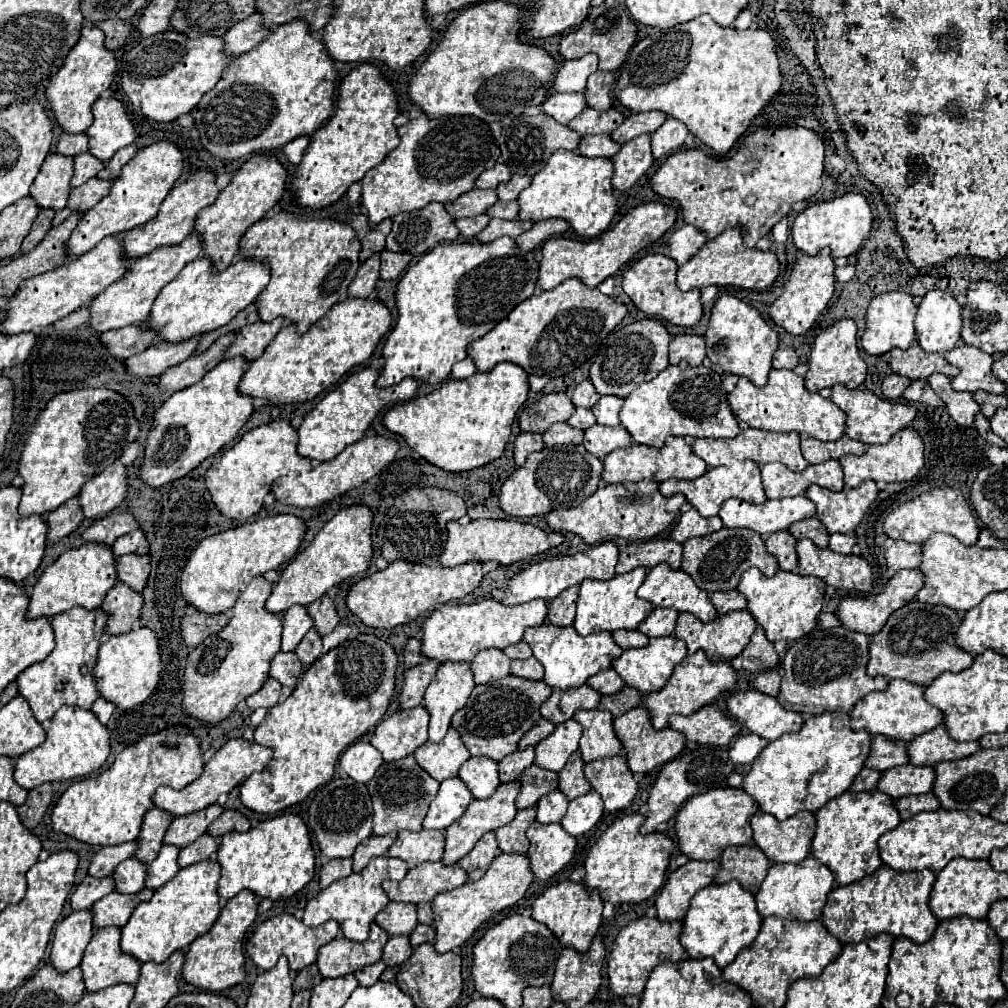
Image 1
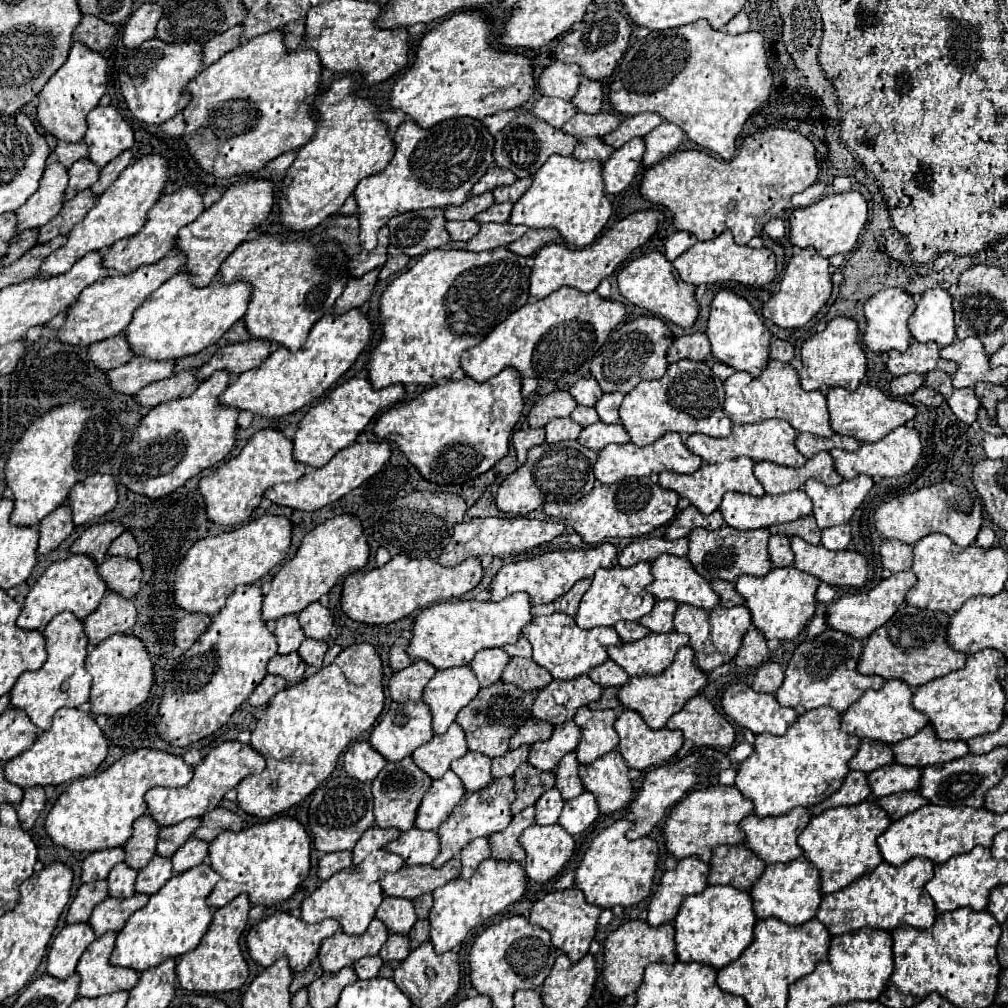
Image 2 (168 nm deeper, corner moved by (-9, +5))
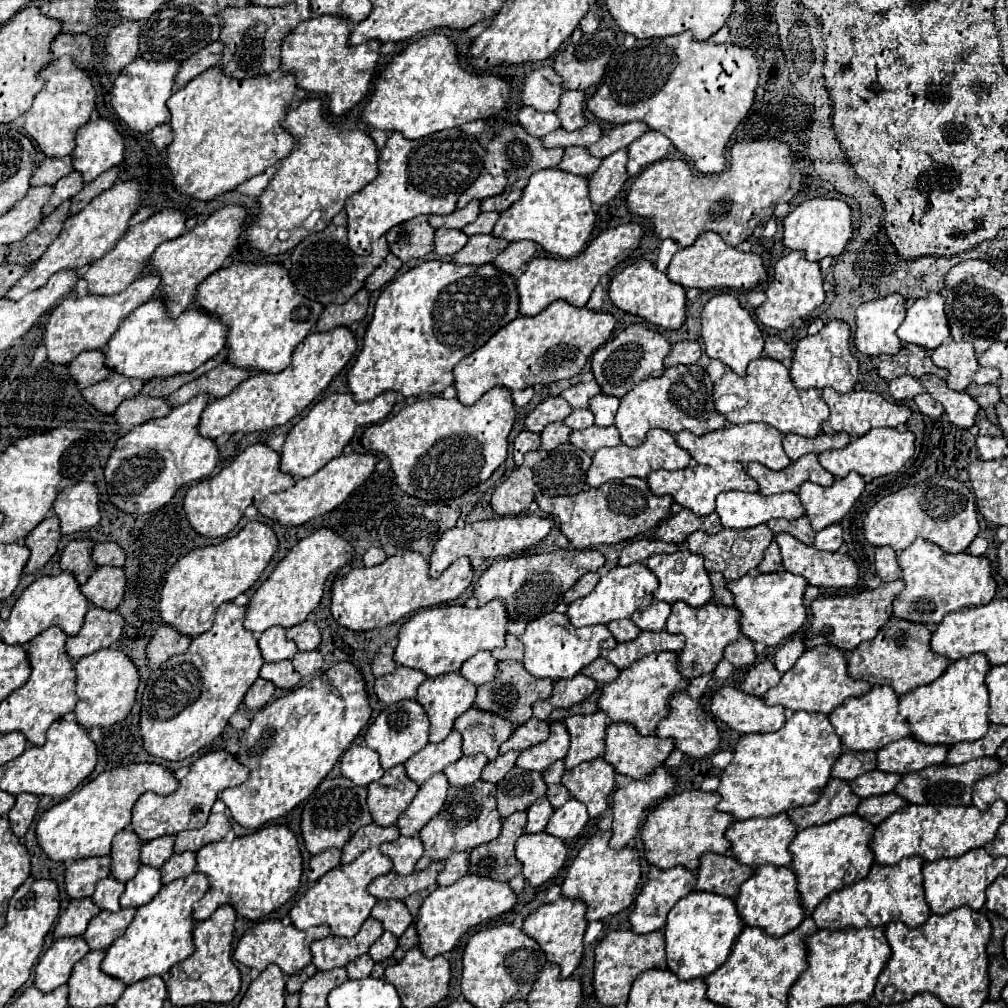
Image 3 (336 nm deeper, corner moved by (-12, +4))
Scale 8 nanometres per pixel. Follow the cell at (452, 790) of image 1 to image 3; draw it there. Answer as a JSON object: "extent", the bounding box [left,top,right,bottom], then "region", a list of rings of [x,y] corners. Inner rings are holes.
{"extent":[398,773,448,835],"region":[[[444,773],[432,775],[424,785],[420,785],[416,799],[410,803],[410,807],[400,815],[398,829],[402,835],[418,835],[420,827],[428,823],[428,819],[436,817],[440,813],[440,807],[444,807],[444,799],[448,793],[448,779]]]}

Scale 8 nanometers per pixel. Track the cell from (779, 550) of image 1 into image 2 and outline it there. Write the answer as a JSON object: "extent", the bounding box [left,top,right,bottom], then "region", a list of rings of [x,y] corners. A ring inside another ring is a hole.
{"extent":[769,536,793,568],"region":[[[771,536],[769,538],[769,558],[771,558],[771,564],[777,568],[793,564],[793,552],[789,550],[787,536]]]}

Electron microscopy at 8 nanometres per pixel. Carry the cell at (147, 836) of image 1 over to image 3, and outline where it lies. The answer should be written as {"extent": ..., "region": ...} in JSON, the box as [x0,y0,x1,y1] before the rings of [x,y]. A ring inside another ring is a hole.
{"extent":[112,829,140,881],"region":[[[124,829],[112,843],[112,877],[130,881],[140,869],[140,837],[132,829]]]}

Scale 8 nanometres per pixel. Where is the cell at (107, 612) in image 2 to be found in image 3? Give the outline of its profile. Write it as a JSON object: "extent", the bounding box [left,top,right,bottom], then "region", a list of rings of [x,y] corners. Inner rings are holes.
{"extent":[66,607,124,661],"region":[[[90,607],[86,621],[78,635],[68,639],[66,651],[76,661],[94,651],[106,649],[116,643],[124,629],[124,617],[118,611],[104,611],[102,607]]]}

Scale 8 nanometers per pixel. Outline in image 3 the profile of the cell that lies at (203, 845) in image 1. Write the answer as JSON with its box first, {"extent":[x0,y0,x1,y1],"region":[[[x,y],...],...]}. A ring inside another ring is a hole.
{"extent":[160,851,196,883],"region":[[[186,851],[186,853],[176,853],[170,857],[170,861],[166,861],[160,871],[162,871],[162,883],[170,883],[174,879],[180,877],[188,877],[190,873],[194,873],[196,867],[196,853],[194,851]]]}

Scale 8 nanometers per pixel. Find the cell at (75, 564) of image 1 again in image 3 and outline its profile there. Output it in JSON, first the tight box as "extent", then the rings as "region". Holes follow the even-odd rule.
{"extent":[2,571,90,645],"region":[[[62,571],[58,575],[46,575],[38,581],[34,581],[16,601],[12,607],[10,617],[6,619],[6,627],[2,633],[4,643],[10,645],[24,645],[30,639],[34,639],[40,631],[46,627],[58,625],[62,627],[68,635],[76,635],[80,627],[84,625],[84,615],[88,613],[90,603],[86,601],[84,593],[80,591],[80,583],[76,583],[76,577],[70,575],[70,571]]]}

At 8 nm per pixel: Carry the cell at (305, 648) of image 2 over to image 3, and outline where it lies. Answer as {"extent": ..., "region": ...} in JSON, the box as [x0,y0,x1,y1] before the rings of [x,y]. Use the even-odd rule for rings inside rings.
{"extent":[292,649,324,677],"region":[[[316,649],[316,651],[298,651],[296,657],[292,659],[294,663],[294,669],[306,677],[306,675],[316,675],[324,663],[324,657],[322,653]]]}

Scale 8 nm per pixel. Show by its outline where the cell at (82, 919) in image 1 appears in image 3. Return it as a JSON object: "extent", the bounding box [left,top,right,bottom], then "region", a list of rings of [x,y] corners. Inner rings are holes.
{"extent":[34,935,90,991],"region":[[[82,935],[58,939],[38,961],[34,985],[40,991],[52,991],[64,983],[68,983],[72,975],[72,967],[90,951],[88,943]]]}

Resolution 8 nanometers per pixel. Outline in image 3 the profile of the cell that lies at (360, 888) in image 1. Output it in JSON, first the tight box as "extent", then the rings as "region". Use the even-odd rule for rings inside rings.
{"extent":[290,849,392,937],"region":[[[380,849],[364,851],[350,865],[340,865],[340,867],[328,871],[320,881],[316,881],[316,885],[310,887],[298,899],[298,903],[292,907],[292,911],[290,911],[292,923],[302,931],[326,923],[326,925],[330,925],[332,935],[338,935],[338,937],[356,935],[360,931],[362,923],[370,917],[370,911],[378,901],[374,895],[368,895],[368,885],[376,877],[386,875],[390,871],[392,871],[392,859],[388,859]]]}

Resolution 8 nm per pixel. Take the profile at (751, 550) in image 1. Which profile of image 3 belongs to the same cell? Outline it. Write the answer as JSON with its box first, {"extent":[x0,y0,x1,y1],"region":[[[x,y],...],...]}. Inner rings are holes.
{"extent":[686,525,772,581],"region":[[[756,525],[750,529],[742,529],[742,531],[734,531],[734,529],[722,529],[716,535],[708,535],[702,531],[696,531],[692,535],[688,535],[686,545],[692,553],[698,553],[704,557],[704,567],[706,571],[720,571],[726,581],[734,581],[742,575],[746,575],[752,569],[758,569],[758,565],[762,563],[764,551],[766,547],[772,543],[772,531],[768,529],[768,525]]]}

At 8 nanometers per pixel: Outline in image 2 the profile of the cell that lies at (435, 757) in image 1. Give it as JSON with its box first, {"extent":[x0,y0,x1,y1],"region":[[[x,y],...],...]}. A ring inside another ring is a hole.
{"extent":[411,724,467,778],"region":[[[451,724],[447,734],[431,738],[425,746],[419,746],[411,758],[413,762],[429,776],[429,778],[441,778],[447,770],[449,764],[455,758],[461,758],[467,752],[467,742],[465,742],[465,732],[461,726]]]}

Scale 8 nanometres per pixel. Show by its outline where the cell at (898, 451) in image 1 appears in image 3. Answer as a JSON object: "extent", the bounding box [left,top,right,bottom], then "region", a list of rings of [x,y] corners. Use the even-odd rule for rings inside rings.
{"extent":[818,429,914,479],"region":[[[872,429],[866,435],[852,439],[850,445],[844,449],[820,453],[818,459],[824,469],[828,469],[836,479],[840,479],[850,471],[856,471],[862,477],[882,477],[902,469],[912,455],[914,455],[914,433],[898,429]]]}

